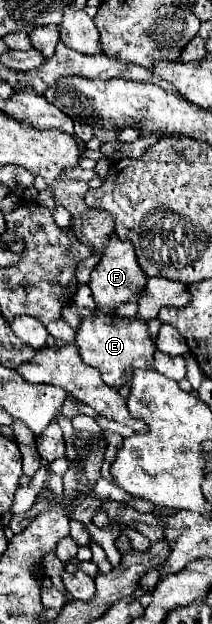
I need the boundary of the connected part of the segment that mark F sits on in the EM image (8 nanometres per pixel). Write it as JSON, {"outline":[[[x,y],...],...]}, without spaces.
{"outline":[[[112,234],[104,252],[102,252],[102,260],[100,264],[92,270],[90,276],[90,288],[92,288],[92,296],[94,302],[98,304],[98,308],[104,314],[116,314],[118,306],[124,302],[130,302],[136,294],[140,294],[146,288],[146,274],[142,272],[142,268],[138,268],[138,260],[134,254],[134,246],[130,240],[120,240],[118,234]]]}

